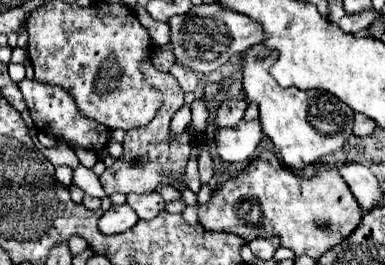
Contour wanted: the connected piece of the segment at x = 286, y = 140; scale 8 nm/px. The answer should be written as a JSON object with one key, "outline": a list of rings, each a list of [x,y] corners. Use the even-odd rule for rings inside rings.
{"outline":[[[265,44],[251,46],[241,56],[243,90],[247,102],[255,102],[259,106],[259,122],[263,134],[271,138],[281,160],[291,168],[303,168],[339,150],[347,142],[347,134],[353,132],[353,110],[325,90],[281,88],[269,74],[275,58],[277,52],[267,50]]]}

